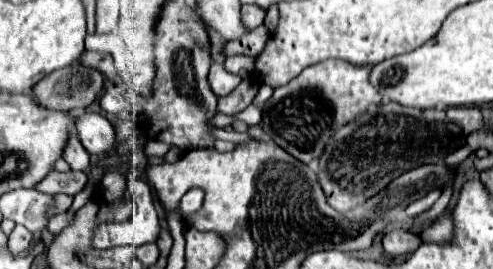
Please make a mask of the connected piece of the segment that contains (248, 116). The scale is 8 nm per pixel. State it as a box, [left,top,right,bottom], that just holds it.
[234,105,260,125]

